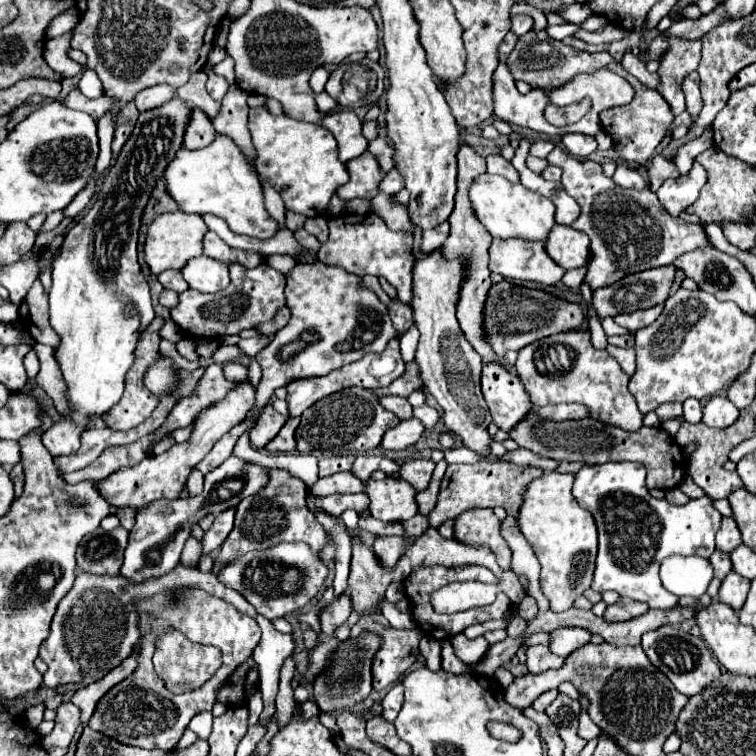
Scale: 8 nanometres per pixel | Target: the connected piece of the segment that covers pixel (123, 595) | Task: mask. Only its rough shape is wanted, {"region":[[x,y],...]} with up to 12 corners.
{"region":[[205,572],[147,584],[77,574],[39,650],[43,686],[97,682],[131,654],[141,600]]}

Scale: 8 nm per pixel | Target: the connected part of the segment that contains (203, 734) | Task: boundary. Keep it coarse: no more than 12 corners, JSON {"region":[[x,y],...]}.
{"region":[[201,712],[191,720],[191,728],[199,738],[211,734],[213,714]]}

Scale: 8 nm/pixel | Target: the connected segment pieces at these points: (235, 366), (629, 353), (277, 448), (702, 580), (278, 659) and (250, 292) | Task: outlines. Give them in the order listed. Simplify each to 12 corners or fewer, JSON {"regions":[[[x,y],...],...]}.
{"regions":[[[239,362],[223,366],[227,380],[247,378],[247,366]],[[608,345],[609,354],[615,352],[619,364],[630,377],[636,370],[634,348],[623,349]],[[291,418],[265,446],[269,452],[293,452],[299,418]],[[671,556],[661,582],[675,596],[701,598],[713,566],[701,556]],[[255,612],[263,630],[257,652],[261,668],[263,712],[259,722],[275,714],[277,674],[295,640],[273,628]],[[231,264],[217,294],[185,290],[169,312],[199,338],[239,334],[285,306],[285,276]]]}

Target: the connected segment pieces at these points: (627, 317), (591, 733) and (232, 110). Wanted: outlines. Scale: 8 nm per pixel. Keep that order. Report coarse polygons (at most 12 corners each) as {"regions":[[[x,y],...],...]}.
{"regions":[[[663,306],[637,310],[633,314],[617,314],[619,326],[629,332],[653,324]],[[581,710],[579,736],[593,740],[601,730],[593,724],[589,714]],[[233,84],[213,120],[219,134],[229,134],[255,156],[247,127],[247,94]]]}

